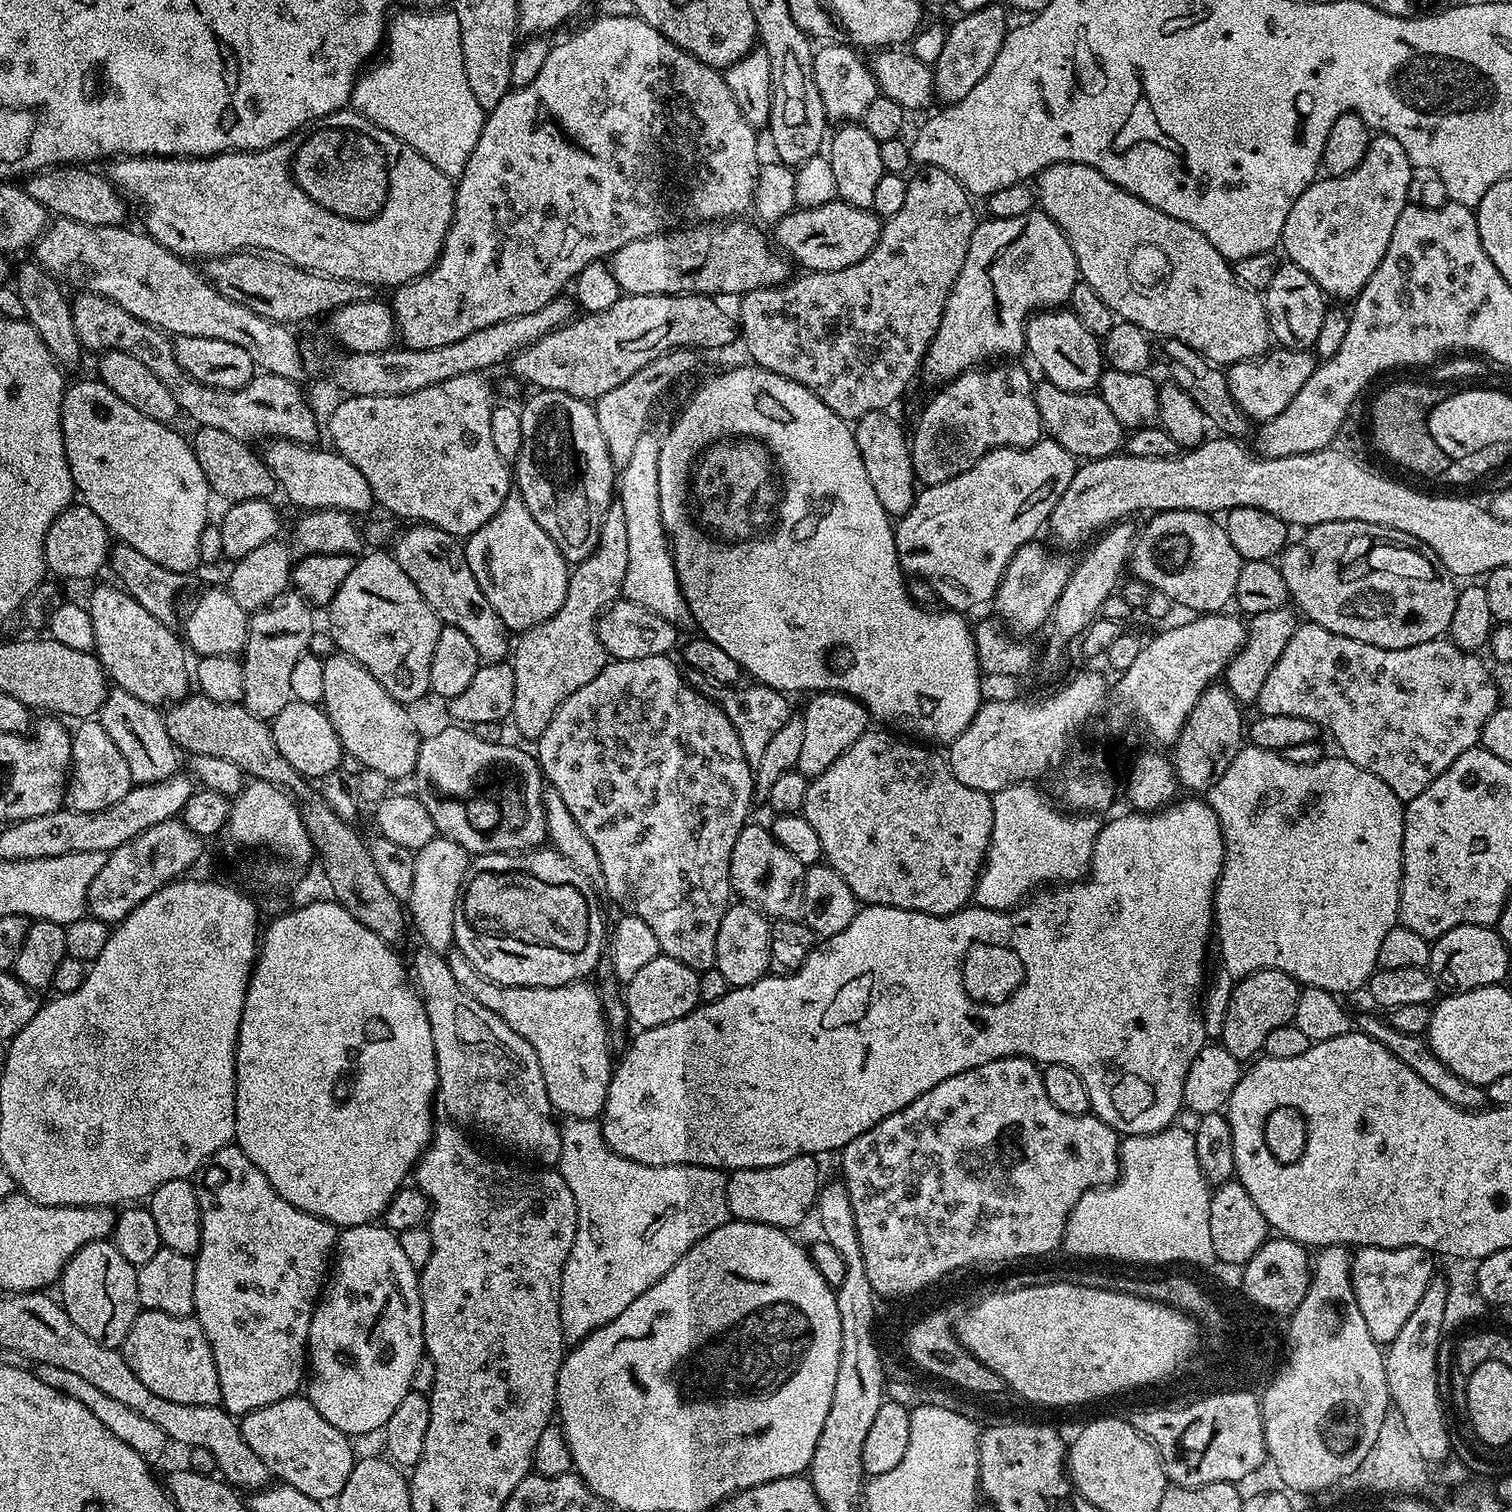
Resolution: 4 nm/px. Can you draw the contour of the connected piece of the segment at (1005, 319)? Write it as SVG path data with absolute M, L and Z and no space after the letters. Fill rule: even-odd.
M1031 210L1014 218L984 218L979 221L966 250L966 262L946 298L940 325L922 361L923 375L947 382L963 372L997 358L1016 358L1026 348L1024 329L1037 310L1056 310L1067 305L1080 271L1066 234L1042 210Z

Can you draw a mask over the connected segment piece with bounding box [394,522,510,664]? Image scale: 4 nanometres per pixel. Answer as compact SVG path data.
M416 522L405 528L408 529L400 537L398 537L399 535L395 537L395 540L397 539L396 549L394 549L396 561L398 566L402 566L406 578L410 578L410 582L414 582L414 586L418 586L418 594L422 594L422 598L426 598L430 610L434 610L441 625L462 630L462 634L466 634L466 638L470 638L474 650L478 650L483 663L499 664L507 661L510 656L509 629L505 628L502 618L498 618L494 606L490 606L490 602L486 602L486 594L482 594L474 574L470 574L470 566L464 557L464 544L457 537L446 534L446 530L435 528L432 524Z

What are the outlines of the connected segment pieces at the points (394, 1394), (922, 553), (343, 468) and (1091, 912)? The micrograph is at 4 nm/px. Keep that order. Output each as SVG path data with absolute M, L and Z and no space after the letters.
M373 1222L370 1224L359 1224L343 1229L336 1237L336 1246L334 1249L334 1267L330 1272L330 1279L326 1284L326 1291L316 1301L316 1308L312 1312L312 1321L310 1322L310 1334L308 1335L308 1355L307 1363L310 1365L310 1375L306 1380L306 1396L311 1400L314 1410L330 1422L340 1432L349 1437L364 1436L367 1432L379 1433L384 1427L384 1423L394 1414L398 1402L406 1398L406 1394L412 1387L414 1370L418 1362L425 1355L424 1350L424 1331L422 1330L422 1302L420 1301L420 1281L418 1279L418 1270L410 1266L406 1258L406 1253L402 1251L400 1237L397 1233L385 1228L383 1223Z
M1042 438L1037 444L1032 444L1028 448L996 448L992 452L986 453L982 458L978 458L978 462L974 462L974 466L970 466L970 470L962 470L962 474L958 474L958 478L950 478L950 482L938 482L921 487L914 506L905 516L899 517L894 528L901 568L909 577L921 576L922 579L928 580L929 586L936 591L937 598L944 600L943 607L945 609L968 614L971 608L976 608L979 604L986 603L987 600L989 603L995 597L1000 580L1004 577L1006 566L1012 561L1014 554L1022 545L1031 543L1036 537L1039 537L1036 535L1039 534L1040 528L1042 532L1042 529L1047 525L1049 514L1054 510L1054 506L1058 506L1058 498L1062 498L1066 486L1070 486L1070 478L1074 478L1077 467L1077 457L1069 454L1057 440Z
M273 440L265 447L268 449L263 449L266 466L270 466L277 485L288 495L289 502L297 504L300 510L333 508L349 514L373 507L372 491L365 476L358 471L358 466L354 466L354 462L339 452L320 447L295 444L289 440Z
M1188 798L1192 800L1177 799L1175 802L1154 812L1137 812L1128 810L1125 816L1120 816L1117 820L1112 820L1103 825L1094 842L1092 851L1092 865L1088 867L1088 875L1083 880L1075 882L1064 882L1059 886L1049 887L1047 890L1040 890L1031 898L1025 899L1014 908L1001 910L998 908L981 908L979 906L965 906L957 912L951 912L948 916L931 916L925 912L911 912L901 908L891 908L881 904L870 904L861 907L856 913L854 922L842 930L842 934L834 934L821 939L812 953L806 958L806 962L796 972L789 976L777 976L769 974L763 980L748 984L745 988L732 988L718 1002L713 1004L701 1003L690 1014L678 1018L674 1022L666 1022L666 1026L654 1026L637 1031L636 1037L632 1040L632 1045L628 1048L628 1053L624 1057L619 1057L615 1065L612 1081L608 1087L608 1097L604 1103L602 1113L602 1127L604 1129L604 1141L618 1154L630 1158L634 1162L642 1162L646 1166L662 1166L663 1164L693 1164L703 1168L719 1168L721 1170L735 1170L737 1168L769 1168L778 1166L782 1162L790 1162L794 1158L805 1154L821 1154L820 1152L832 1152L842 1150L854 1138L866 1134L878 1122L890 1118L898 1110L910 1106L910 1102L917 1100L926 1090L934 1090L938 1082L946 1082L946 1078L954 1078L954 1074L962 1074L974 1066L982 1066L986 1062L1001 1060L1007 1056L1025 1056L1027 1060L1035 1060L1037 1065L1061 1064L1070 1066L1074 1074L1086 1082L1086 1094L1090 1094L1090 1109L1094 1115L1102 1122L1106 1122L1119 1134L1125 1136L1145 1136L1161 1132L1164 1128L1173 1127L1177 1123L1176 1115L1184 1108L1184 1087L1190 1066L1194 1058L1204 1049L1206 1043L1206 1033L1204 1031L1204 1018L1198 1005L1202 1000L1202 989L1204 984L1204 959L1208 956L1208 939L1211 941L1214 936L1214 909L1216 907L1216 883L1220 881L1220 871L1224 865L1224 835L1220 829L1218 818L1214 810L1204 798Z

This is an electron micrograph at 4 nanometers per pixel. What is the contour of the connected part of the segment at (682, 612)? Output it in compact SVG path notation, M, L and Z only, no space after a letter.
M645 430L630 454L630 462L618 472L618 503L626 514L626 578L622 582L623 599L638 606L646 606L658 618L677 626L693 623L690 606L680 589L678 574L672 557L668 531L664 529L662 506L658 498L658 454L661 437Z

